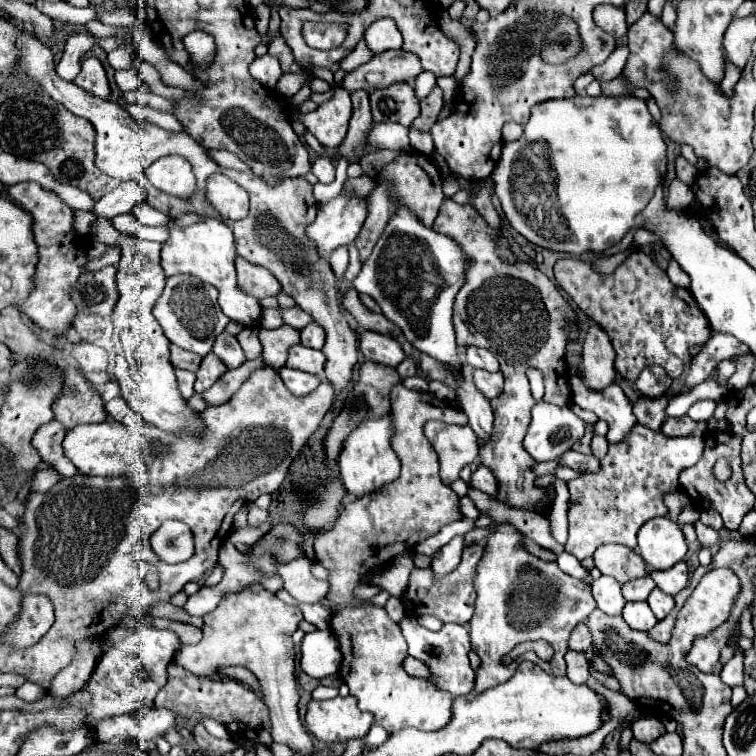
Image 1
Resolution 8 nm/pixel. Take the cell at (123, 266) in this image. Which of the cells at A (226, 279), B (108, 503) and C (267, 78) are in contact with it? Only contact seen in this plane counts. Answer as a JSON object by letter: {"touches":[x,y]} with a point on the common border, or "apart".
{"A":{"touches":[160,263]},"B":{"touches":[169,431]},"C":"apart"}

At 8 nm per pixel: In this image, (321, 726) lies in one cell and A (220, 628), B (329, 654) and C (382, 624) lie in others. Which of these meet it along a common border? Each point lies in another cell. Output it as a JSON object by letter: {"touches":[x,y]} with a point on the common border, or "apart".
{"A":{"touches":[307,729]},"B":"apart","C":{"touches":[362,710]}}

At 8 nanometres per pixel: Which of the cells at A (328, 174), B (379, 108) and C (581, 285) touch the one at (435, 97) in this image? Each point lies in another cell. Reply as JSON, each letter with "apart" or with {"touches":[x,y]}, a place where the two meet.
{"A":"apart","B":{"touches":[418,113]},"C":"apart"}

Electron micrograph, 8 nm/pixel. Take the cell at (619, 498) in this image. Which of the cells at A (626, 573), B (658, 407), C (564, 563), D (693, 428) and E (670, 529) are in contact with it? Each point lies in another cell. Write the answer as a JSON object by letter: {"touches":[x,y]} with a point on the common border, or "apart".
{"A":{"touches":[612,543]},"B":{"touches":[648,426]},"C":{"touches":[571,554]},"D":{"touches":[678,436]},"E":{"touches":[643,524]}}

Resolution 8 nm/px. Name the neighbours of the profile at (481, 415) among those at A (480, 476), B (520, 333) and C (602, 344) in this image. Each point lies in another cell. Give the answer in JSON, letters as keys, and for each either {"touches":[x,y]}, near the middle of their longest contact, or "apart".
{"A":"apart","B":{"touches":[492,423]},"C":"apart"}

